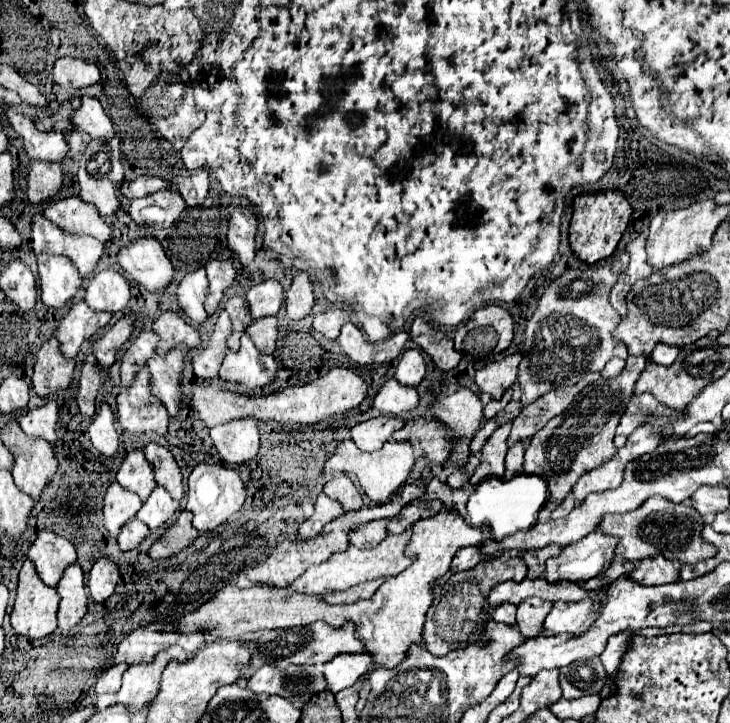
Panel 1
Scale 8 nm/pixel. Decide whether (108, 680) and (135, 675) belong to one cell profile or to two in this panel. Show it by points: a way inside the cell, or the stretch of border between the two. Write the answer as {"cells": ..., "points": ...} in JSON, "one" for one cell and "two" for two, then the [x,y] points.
{"cells":"two","points":[[116,693],[118,693],[118,690],[121,688],[122,676],[124,675],[124,672],[129,668],[129,665]]}

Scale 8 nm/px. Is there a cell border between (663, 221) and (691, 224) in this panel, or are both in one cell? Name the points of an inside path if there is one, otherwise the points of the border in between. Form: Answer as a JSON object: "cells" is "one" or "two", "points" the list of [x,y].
{"cells":"one","points":[[677,226]]}

